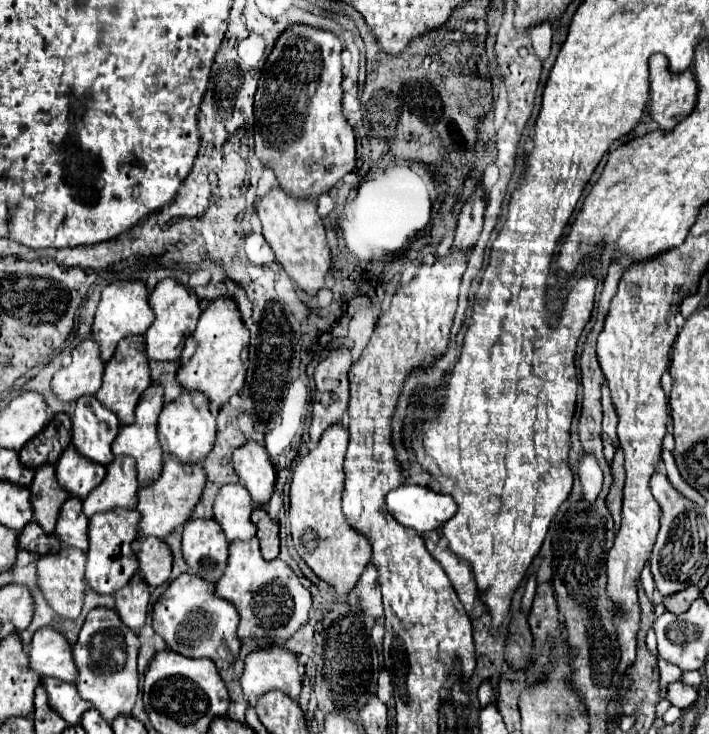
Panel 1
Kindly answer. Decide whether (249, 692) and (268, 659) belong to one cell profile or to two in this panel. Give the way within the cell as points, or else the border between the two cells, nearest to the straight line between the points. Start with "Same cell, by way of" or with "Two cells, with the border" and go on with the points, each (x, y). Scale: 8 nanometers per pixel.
Same cell, by way of (251, 675)

